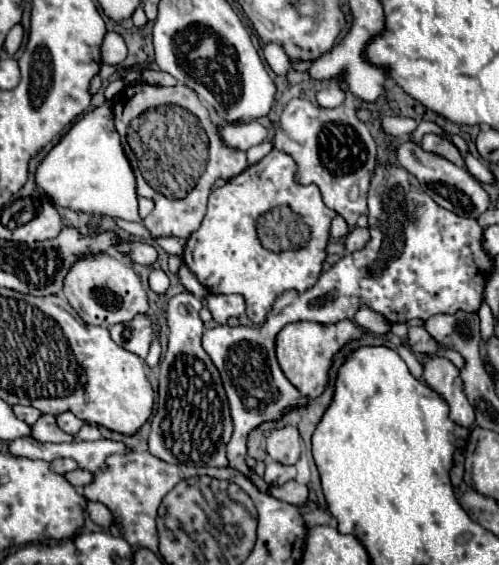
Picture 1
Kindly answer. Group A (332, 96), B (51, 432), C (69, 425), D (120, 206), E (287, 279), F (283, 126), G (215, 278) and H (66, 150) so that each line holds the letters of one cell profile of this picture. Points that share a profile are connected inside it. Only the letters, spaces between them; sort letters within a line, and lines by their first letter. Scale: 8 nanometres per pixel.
A
B
C
D H
E G
F

